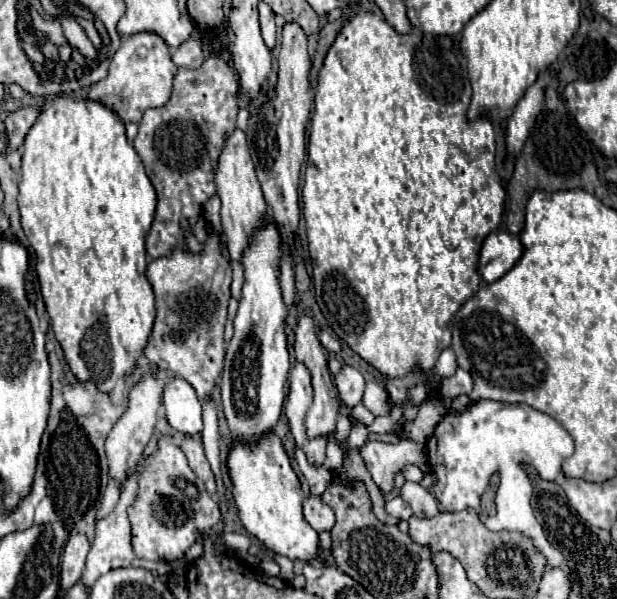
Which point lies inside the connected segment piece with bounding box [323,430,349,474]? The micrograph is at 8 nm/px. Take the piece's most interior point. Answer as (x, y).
(334, 461)

